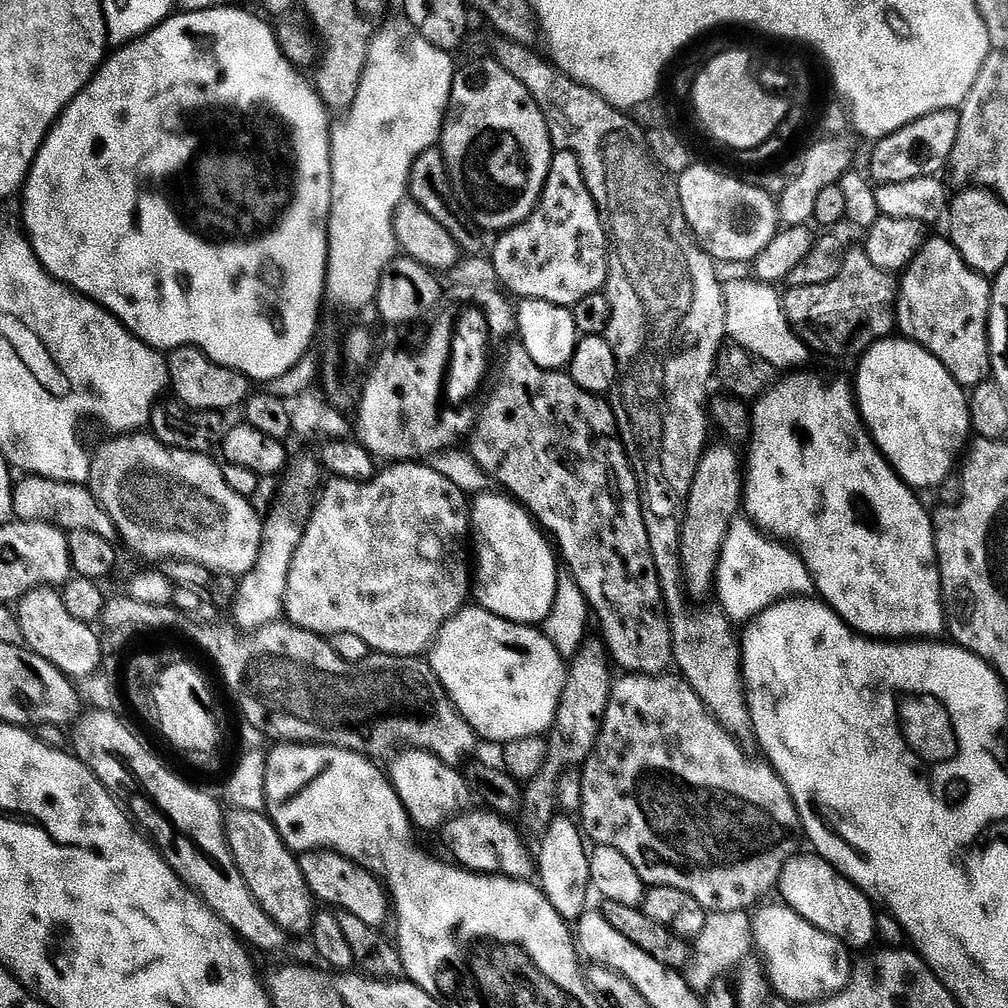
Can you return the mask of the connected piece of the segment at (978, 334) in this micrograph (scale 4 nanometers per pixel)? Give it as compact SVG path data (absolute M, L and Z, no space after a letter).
M928 238L925 239L924 247L921 248L919 256L908 265L906 271L903 273L902 279L899 281L896 323L899 331L903 333L907 339L913 340L915 344L920 344L927 352L934 354L934 358L938 358L938 362L942 362L942 366L946 366L946 370L950 370L950 374L964 389L971 390L977 388L979 384L985 383L985 381L992 376L992 351L988 348L988 315L990 314L991 305L992 284L990 283L989 277L981 276L980 273L975 272L975 270L964 261L960 251L952 245L951 239L932 240L932 238Z

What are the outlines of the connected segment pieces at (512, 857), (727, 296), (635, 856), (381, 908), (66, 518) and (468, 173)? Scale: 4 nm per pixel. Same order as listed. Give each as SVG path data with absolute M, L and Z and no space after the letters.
M461 811L444 825L442 835L445 846L452 851L451 859L469 872L479 872L481 868L512 868L512 864L516 864L516 872L512 872L509 878L515 880L517 876L528 876L528 872L532 872L532 868L538 864L538 860L536 856L528 860L528 855L533 852L532 848L526 852L524 848L520 848L520 841L525 837L516 831L512 825L515 823L509 822L497 812L479 811Z
M732 280L723 285L724 309L727 339L739 348L750 350L750 354L758 354L758 358L766 358L778 370L800 370L810 357L808 345L800 341L800 335L793 330L784 313L784 301L781 293L773 285L763 280Z
M624 674L613 683L608 709L604 715L604 725L600 727L600 737L596 739L594 750L582 765L584 773L580 776L580 816L582 831L589 841L596 846L610 846L626 858L638 870L638 874L648 886L670 886L674 890L686 890L708 912L743 912L752 910L761 903L760 899L768 891L775 889L780 882L782 866L792 856L801 851L802 825L800 815L772 765L759 759L742 754L742 750L720 727L720 723L708 712L708 707L698 698L698 694L679 674L662 676L638 676Z
M327 850L303 853L299 861L308 888L321 905L332 910L355 914L360 921L366 922L366 926L383 929L387 920L389 923L390 897L383 883L361 864L355 864L350 858Z
M21 475L12 490L12 514L16 520L53 524L67 533L88 530L113 542L120 540L120 532L114 526L110 514L100 505L91 487L83 484L58 482L45 476Z
M495 59L480 60L457 71L438 144L456 192L478 217L478 223L485 232L506 232L530 218L550 174L550 162L554 155L552 135L530 90L526 90L526 86L522 86L522 82L518 82L518 78L497 64Z

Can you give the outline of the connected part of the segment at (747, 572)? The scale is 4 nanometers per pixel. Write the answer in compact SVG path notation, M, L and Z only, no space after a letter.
M747 518L733 522L722 546L714 585L715 595L720 595L719 607L729 621L747 622L779 600L807 597L813 588L812 575L806 570L799 552L773 540Z

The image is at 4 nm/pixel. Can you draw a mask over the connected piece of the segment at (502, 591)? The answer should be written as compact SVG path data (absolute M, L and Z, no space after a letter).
M488 492L470 504L474 600L479 607L503 620L540 626L554 606L554 594L561 575L556 569L558 556L528 509L507 495L499 495Z

